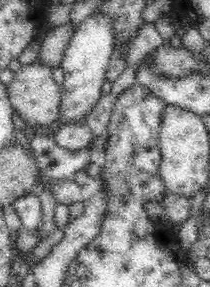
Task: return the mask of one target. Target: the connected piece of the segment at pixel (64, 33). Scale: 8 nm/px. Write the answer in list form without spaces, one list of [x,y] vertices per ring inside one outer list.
[[[68,21],[47,31],[41,40],[41,48],[38,53],[39,61],[58,70],[74,30],[75,27]]]

